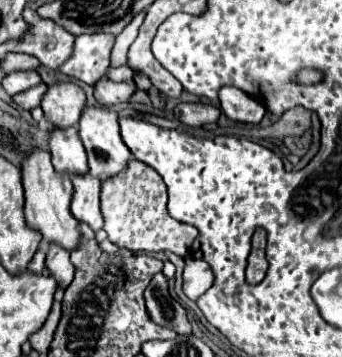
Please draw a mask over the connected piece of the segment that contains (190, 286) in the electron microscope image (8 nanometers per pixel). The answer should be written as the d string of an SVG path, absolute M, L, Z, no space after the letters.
M186 257L186 269L184 269L184 293L192 299L198 301L200 295L204 295L214 281L214 273L208 263Z

